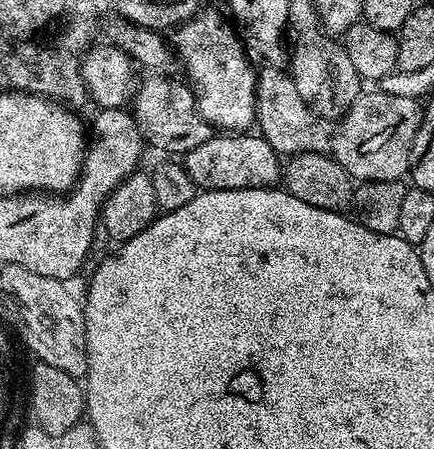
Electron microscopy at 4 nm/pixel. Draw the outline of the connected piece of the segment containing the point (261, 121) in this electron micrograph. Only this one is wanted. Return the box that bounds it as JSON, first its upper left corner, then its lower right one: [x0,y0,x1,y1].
[254,65,332,157]

